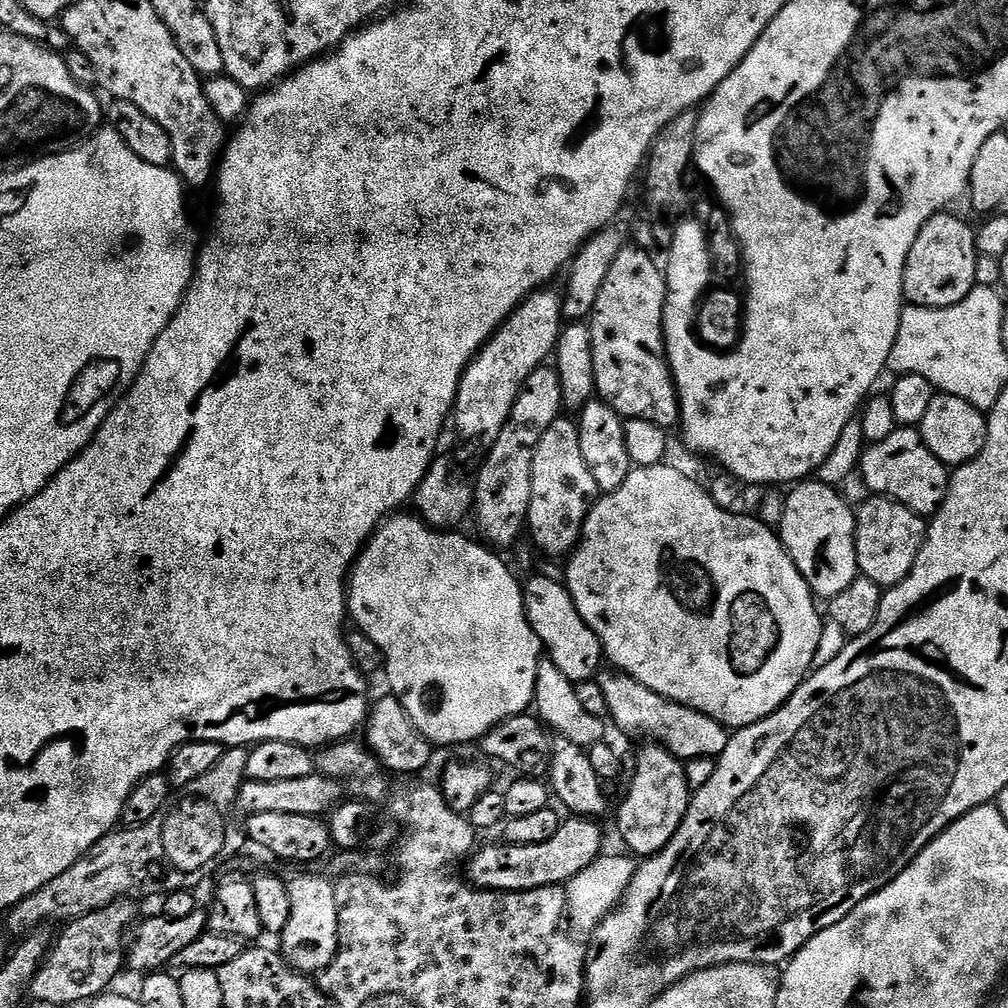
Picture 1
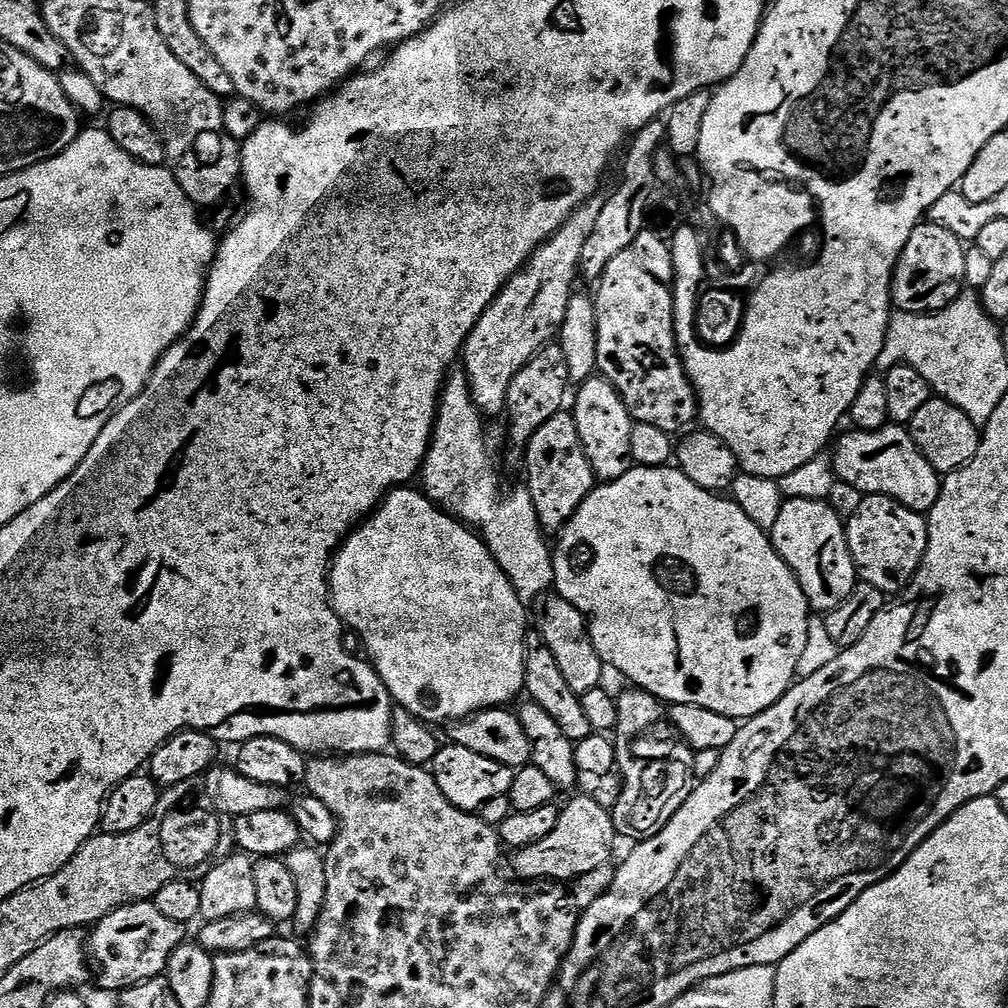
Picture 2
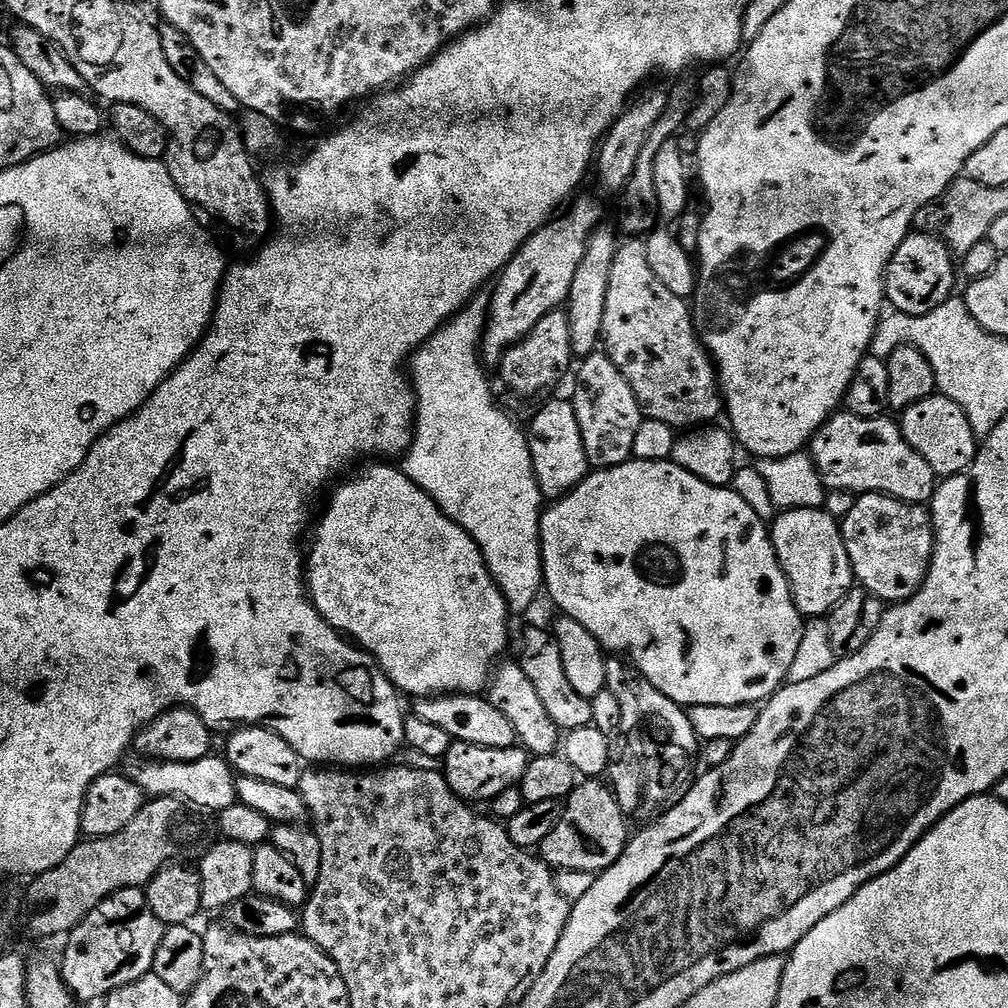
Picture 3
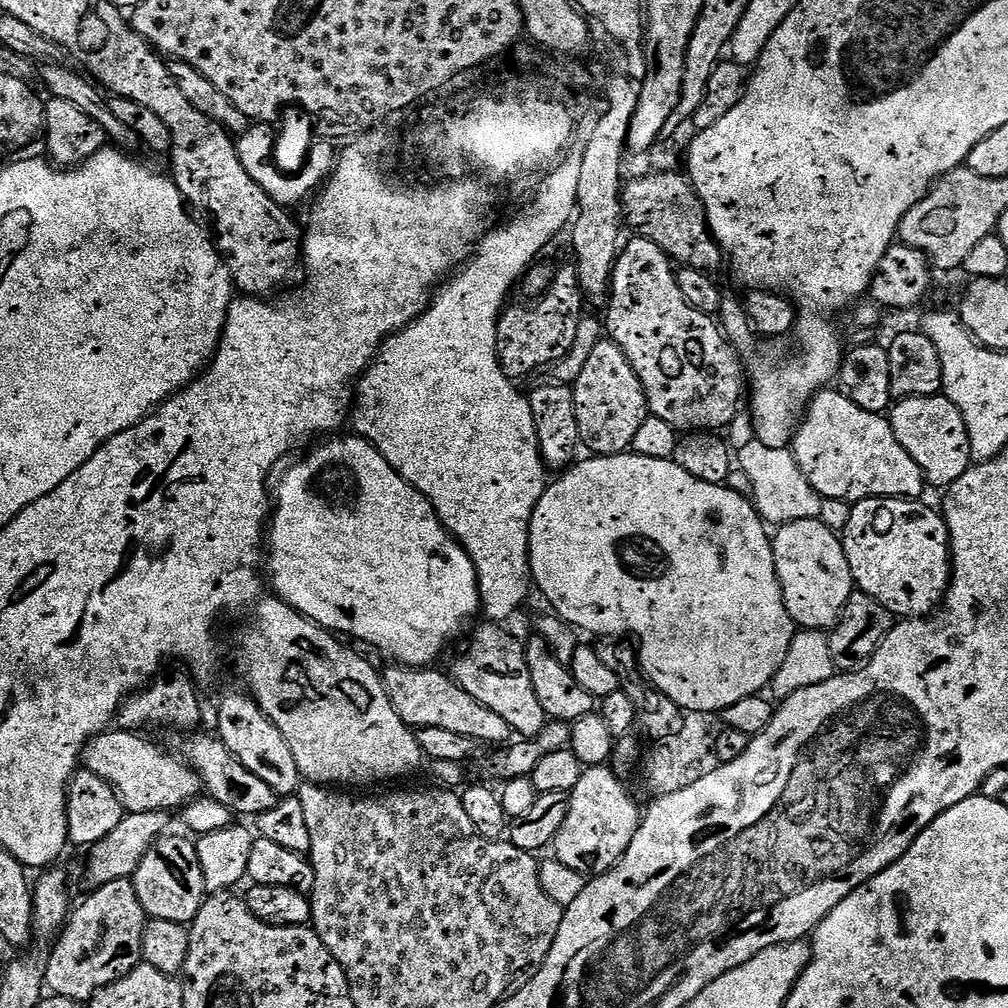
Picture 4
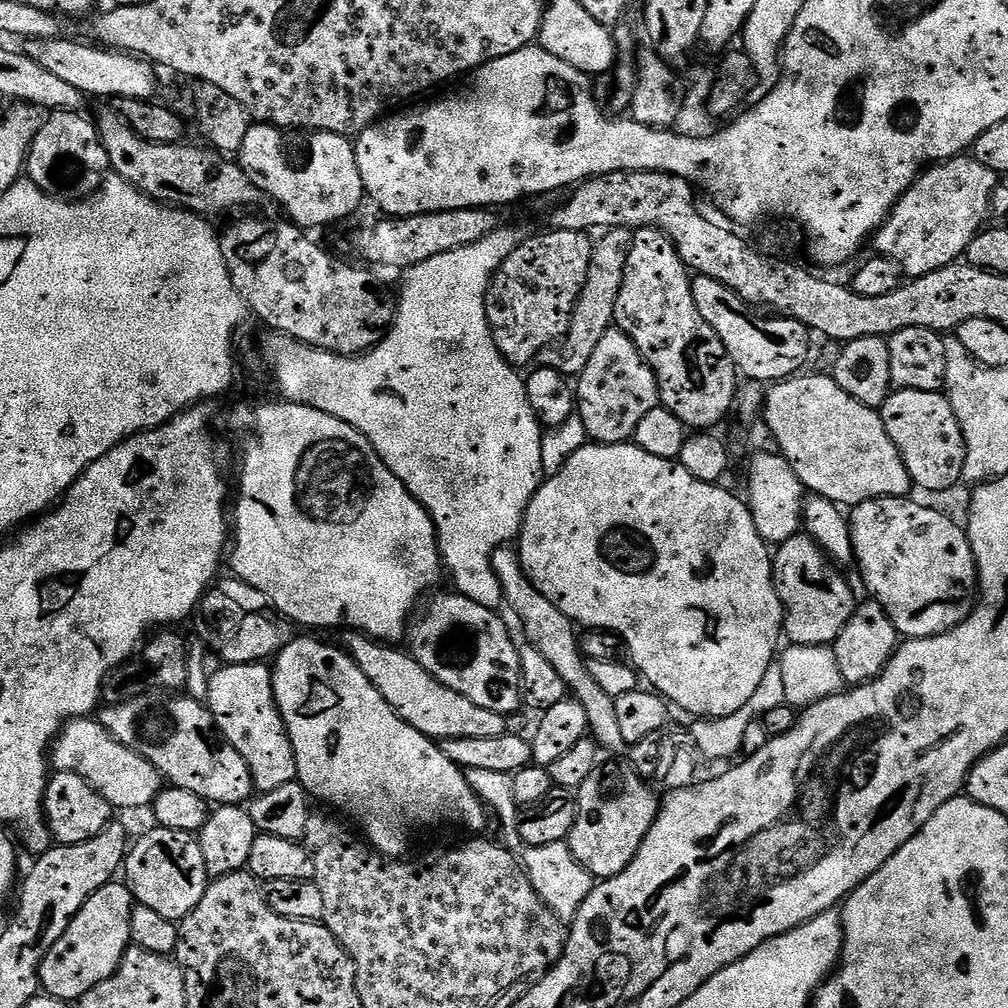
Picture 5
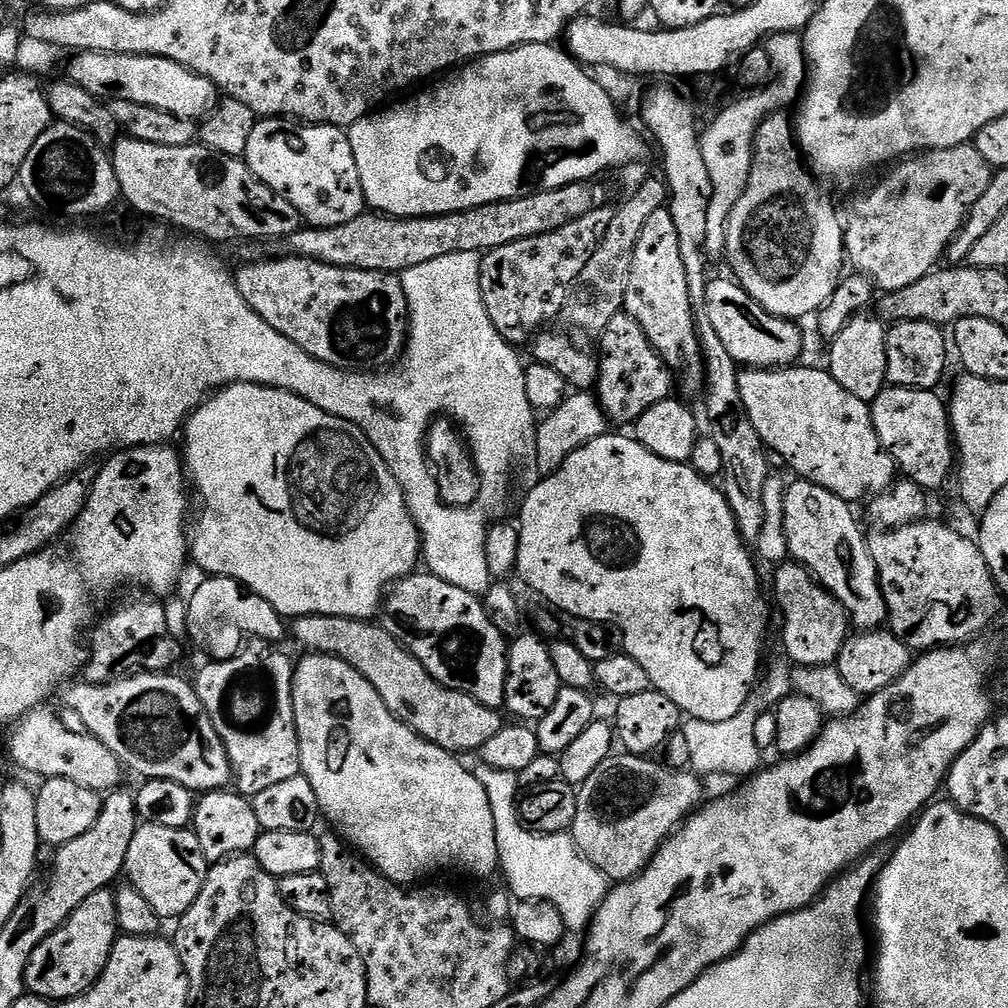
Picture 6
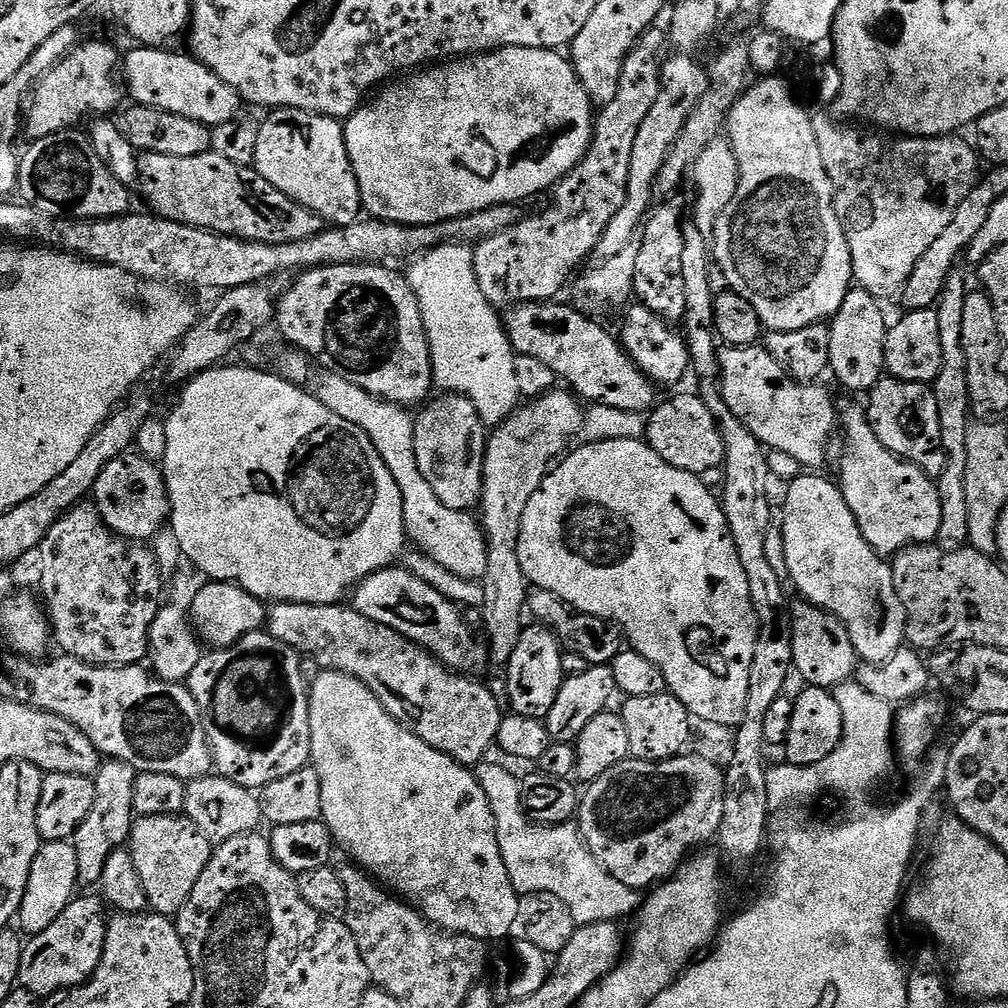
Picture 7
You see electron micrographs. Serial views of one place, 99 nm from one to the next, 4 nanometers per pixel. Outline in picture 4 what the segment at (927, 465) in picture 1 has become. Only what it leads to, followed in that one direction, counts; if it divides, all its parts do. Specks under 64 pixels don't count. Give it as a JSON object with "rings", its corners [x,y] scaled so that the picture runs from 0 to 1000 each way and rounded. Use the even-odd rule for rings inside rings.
{"rings":[[[814,387],[810,390],[809,395],[802,400],[802,407],[790,426],[784,443],[804,482],[808,482],[808,486],[812,486],[812,490],[821,498],[837,495],[848,498],[864,492],[892,492],[894,496],[913,496],[919,485],[915,466],[911,458],[907,458],[907,454],[895,446],[895,438],[891,438],[887,431],[884,416],[872,409],[855,407],[855,403],[847,403],[847,399],[843,399],[843,395],[831,387]]]}

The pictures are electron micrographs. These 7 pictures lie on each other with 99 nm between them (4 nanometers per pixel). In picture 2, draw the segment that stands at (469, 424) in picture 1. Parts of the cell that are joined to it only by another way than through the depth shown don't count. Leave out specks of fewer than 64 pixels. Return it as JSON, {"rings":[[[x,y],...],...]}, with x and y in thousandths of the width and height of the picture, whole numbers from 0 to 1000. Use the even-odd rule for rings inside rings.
{"rings":[[[587,193],[538,245],[532,247],[523,262],[504,277],[500,287],[492,293],[478,315],[474,315],[470,327],[464,333],[458,346],[458,365],[464,375],[464,386],[468,388],[468,398],[481,414],[487,415],[501,408],[502,391],[506,387],[506,379],[510,379],[510,371],[514,371],[514,367],[518,367],[518,363],[522,363],[526,355],[549,340],[558,323],[558,315],[562,315],[562,304],[565,304],[565,296],[570,287],[567,285],[575,274],[577,244],[581,244],[581,236],[585,236],[589,220],[593,220],[593,212],[597,212],[599,200],[598,193]]]}

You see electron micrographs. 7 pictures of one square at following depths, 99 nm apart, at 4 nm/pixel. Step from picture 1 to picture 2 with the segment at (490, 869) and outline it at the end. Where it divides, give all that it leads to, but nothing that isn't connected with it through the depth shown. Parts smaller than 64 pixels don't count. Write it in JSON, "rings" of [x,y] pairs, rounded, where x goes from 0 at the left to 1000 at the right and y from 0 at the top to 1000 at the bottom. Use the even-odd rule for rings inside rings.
{"rings":[[[571,790],[563,799],[556,802],[554,819],[550,819],[550,823],[546,823],[538,835],[530,835],[507,846],[507,868],[521,875],[570,875],[575,869],[585,867],[585,863],[593,863],[608,852],[607,836],[610,833],[613,833],[613,826],[606,805],[598,802],[587,790]]]}

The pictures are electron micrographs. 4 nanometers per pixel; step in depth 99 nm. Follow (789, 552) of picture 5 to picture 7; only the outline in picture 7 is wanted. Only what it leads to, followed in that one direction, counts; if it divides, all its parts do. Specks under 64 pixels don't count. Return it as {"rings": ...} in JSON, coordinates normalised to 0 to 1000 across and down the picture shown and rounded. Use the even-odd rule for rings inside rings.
{"rings":[[[791,594],[790,600],[785,600],[784,610],[786,612],[786,632],[788,633],[788,653],[786,662],[789,670],[798,674],[799,680],[807,683],[828,684],[829,680],[838,678],[846,670],[851,659],[851,652],[847,641],[844,640],[843,629],[840,628],[839,621],[831,612],[817,607],[809,600],[802,598],[799,594]]]}

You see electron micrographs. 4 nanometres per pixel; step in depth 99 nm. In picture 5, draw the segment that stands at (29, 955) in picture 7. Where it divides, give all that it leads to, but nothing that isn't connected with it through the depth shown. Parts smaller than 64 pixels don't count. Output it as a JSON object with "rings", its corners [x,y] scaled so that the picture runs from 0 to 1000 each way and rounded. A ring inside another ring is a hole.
{"rings":[[[122,875],[106,877],[101,879],[101,883],[94,885],[85,895],[85,899],[81,899],[81,903],[77,903],[77,907],[73,907],[69,919],[65,919],[65,927],[62,927],[62,931],[58,931],[58,935],[54,935],[54,938],[50,938],[50,946],[46,946],[40,959],[41,981],[47,987],[59,992],[78,994],[86,984],[93,982],[93,978],[97,978],[105,970],[114,966],[131,937],[129,913],[132,900],[131,884]]]}

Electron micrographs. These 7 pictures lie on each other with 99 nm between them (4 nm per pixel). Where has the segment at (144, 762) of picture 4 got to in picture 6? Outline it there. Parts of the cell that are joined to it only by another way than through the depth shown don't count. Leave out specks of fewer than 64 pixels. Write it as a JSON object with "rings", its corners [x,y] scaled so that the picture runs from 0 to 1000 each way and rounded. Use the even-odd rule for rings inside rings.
{"rings":[[[56,697],[41,698],[15,719],[16,727],[8,734],[8,746],[13,756],[39,772],[65,772],[69,776],[77,776],[77,780],[85,780],[85,784],[100,788],[118,783],[122,779],[119,777],[123,774],[125,762],[113,744],[87,723],[72,702]]]}

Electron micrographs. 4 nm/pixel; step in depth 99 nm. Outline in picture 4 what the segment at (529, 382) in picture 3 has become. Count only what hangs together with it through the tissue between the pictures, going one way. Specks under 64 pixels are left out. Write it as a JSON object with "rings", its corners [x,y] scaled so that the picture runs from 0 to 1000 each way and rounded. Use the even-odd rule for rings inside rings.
{"rings":[[[570,265],[556,266],[552,270],[552,275],[548,278],[548,283],[533,296],[529,302],[512,302],[501,305],[496,311],[496,316],[492,319],[492,348],[496,350],[496,362],[498,367],[509,375],[524,373],[527,369],[532,369],[535,365],[543,366],[552,358],[559,355],[569,341],[572,334],[574,320],[580,315],[581,295]]]}

